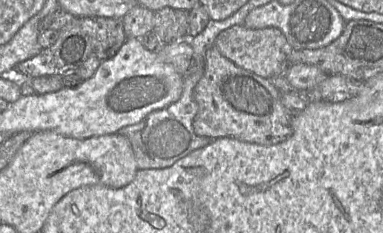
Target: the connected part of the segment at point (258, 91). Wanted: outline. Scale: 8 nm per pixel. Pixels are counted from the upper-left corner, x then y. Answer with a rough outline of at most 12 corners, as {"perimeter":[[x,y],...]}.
{"perimeter":[[213,45],[194,132],[264,146],[292,134],[269,79]]}

